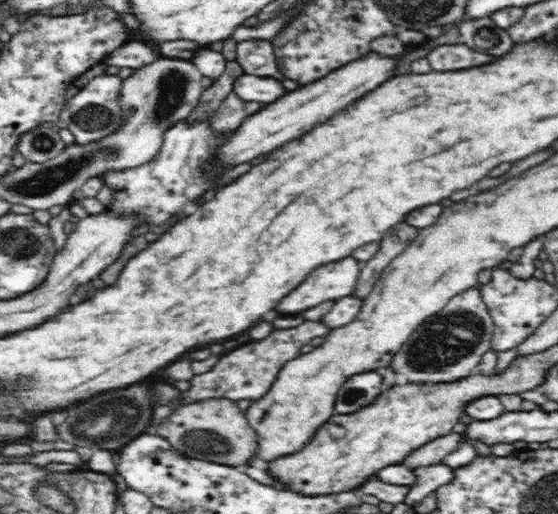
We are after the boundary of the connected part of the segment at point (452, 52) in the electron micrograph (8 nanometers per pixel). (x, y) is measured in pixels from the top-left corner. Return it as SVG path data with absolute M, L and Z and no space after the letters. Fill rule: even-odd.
M442 45L428 53L432 71L456 71L456 69L470 69L472 65L488 65L494 61L494 55L482 55L472 51L466 45Z

